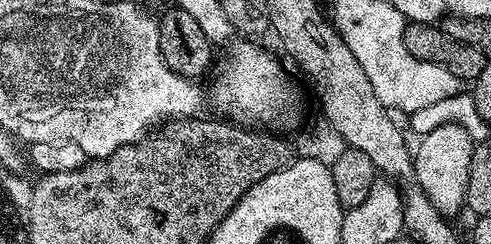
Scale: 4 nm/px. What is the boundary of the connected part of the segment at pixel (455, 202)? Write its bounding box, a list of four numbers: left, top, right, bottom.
[413,124,475,217]

